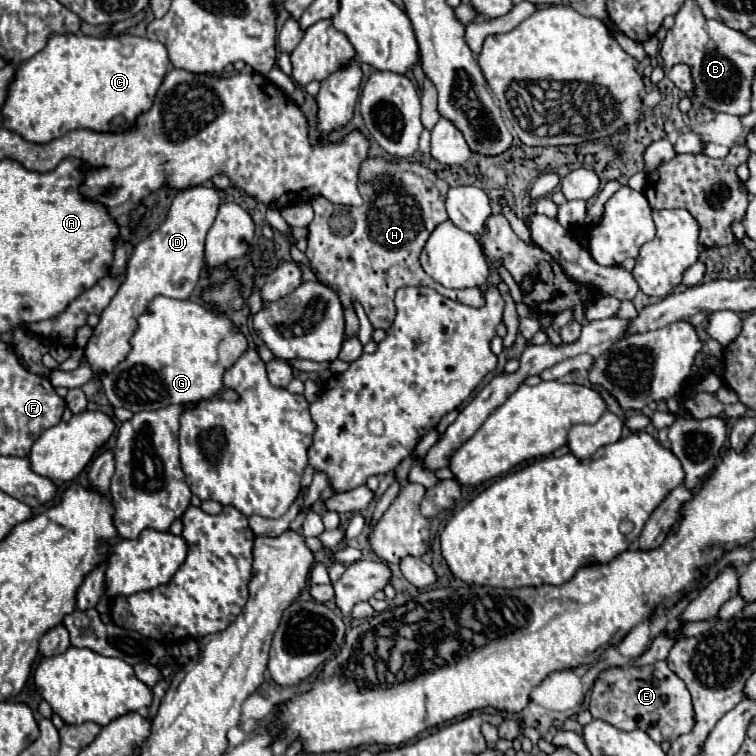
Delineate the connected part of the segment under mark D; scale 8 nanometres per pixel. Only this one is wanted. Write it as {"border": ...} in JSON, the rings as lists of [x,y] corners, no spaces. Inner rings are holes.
{"border":[[[195,186],[177,192],[167,220],[139,242],[127,262],[125,278],[109,302],[109,306],[101,312],[99,324],[93,328],[93,338],[89,338],[85,346],[85,360],[93,368],[93,372],[109,374],[123,358],[127,358],[131,350],[131,336],[137,330],[137,318],[147,310],[155,296],[167,296],[177,300],[187,300],[199,282],[203,272],[203,246],[205,236],[217,216],[219,210],[219,192],[207,186]]]}

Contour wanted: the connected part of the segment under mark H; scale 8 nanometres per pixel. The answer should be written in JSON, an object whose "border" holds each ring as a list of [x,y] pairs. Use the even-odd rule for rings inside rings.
{"border":[[[369,158],[361,166],[359,184],[363,192],[361,208],[335,206],[325,198],[313,198],[311,202],[315,218],[309,224],[309,246],[305,254],[317,278],[337,292],[343,308],[353,308],[359,302],[371,324],[383,330],[389,330],[393,324],[393,298],[403,286],[429,286],[451,300],[481,308],[485,300],[479,288],[467,288],[467,298],[463,290],[445,290],[419,264],[419,254],[431,230],[439,222],[449,220],[445,194],[437,186],[447,182],[419,162]]]}

